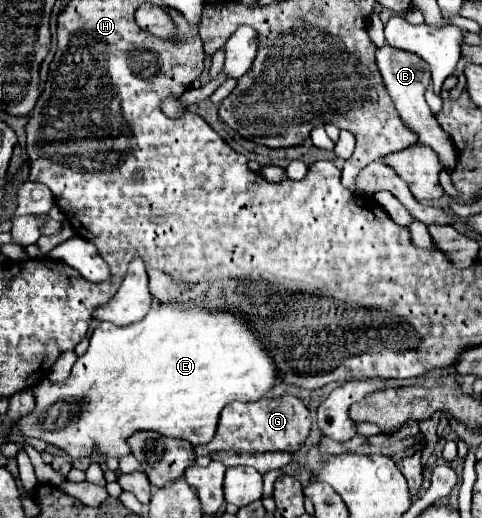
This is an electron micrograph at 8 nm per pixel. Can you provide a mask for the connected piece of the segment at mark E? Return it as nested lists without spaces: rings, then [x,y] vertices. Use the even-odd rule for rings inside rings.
[[[193,300],[155,302],[149,314],[137,324],[115,326],[101,322],[91,334],[89,350],[73,364],[71,376],[63,384],[43,380],[33,388],[37,398],[35,410],[19,418],[17,424],[23,434],[63,448],[71,458],[89,456],[93,448],[97,448],[99,454],[123,458],[129,454],[127,438],[137,430],[155,430],[201,446],[215,436],[219,414],[229,402],[255,402],[269,394],[279,382],[277,364],[261,332],[241,312],[217,310]]]

